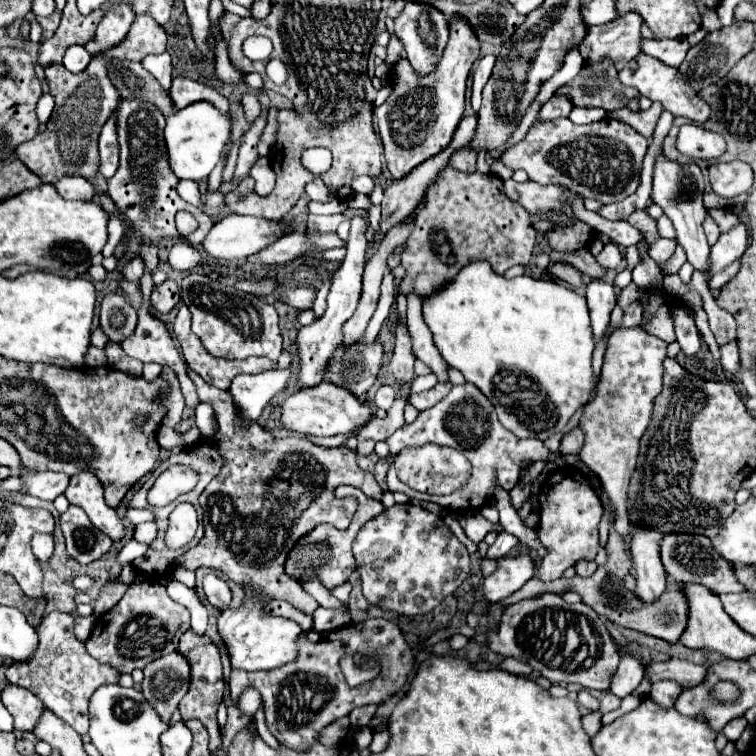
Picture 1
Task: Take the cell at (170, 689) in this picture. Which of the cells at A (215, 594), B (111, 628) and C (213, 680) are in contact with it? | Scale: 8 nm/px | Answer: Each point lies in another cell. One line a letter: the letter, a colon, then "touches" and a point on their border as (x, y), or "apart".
A: apart
B: touches (159, 657)
C: touches (189, 675)

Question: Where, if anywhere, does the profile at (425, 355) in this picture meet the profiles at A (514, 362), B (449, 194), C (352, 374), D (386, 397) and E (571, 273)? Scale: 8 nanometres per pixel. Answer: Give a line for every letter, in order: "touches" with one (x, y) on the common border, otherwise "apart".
A: touches (431, 335)
B: touches (415, 293)
C: apart
D: apart
E: apart

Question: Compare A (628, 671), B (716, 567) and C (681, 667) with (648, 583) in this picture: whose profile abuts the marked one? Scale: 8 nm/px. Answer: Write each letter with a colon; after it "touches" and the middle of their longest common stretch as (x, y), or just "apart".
A: apart
B: touches (661, 560)
C: apart

